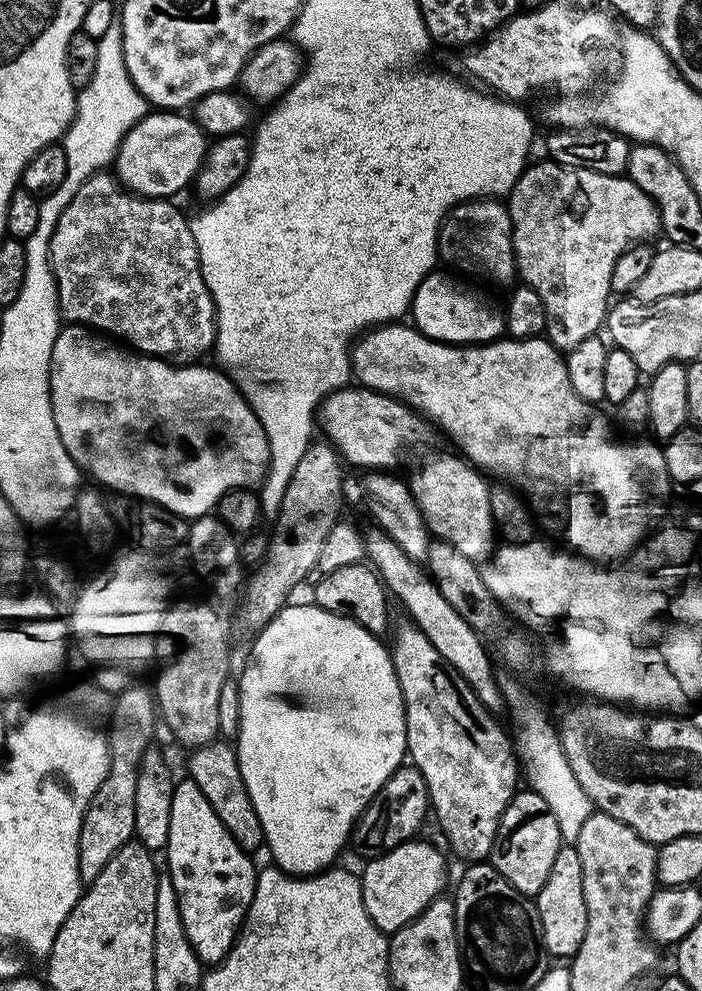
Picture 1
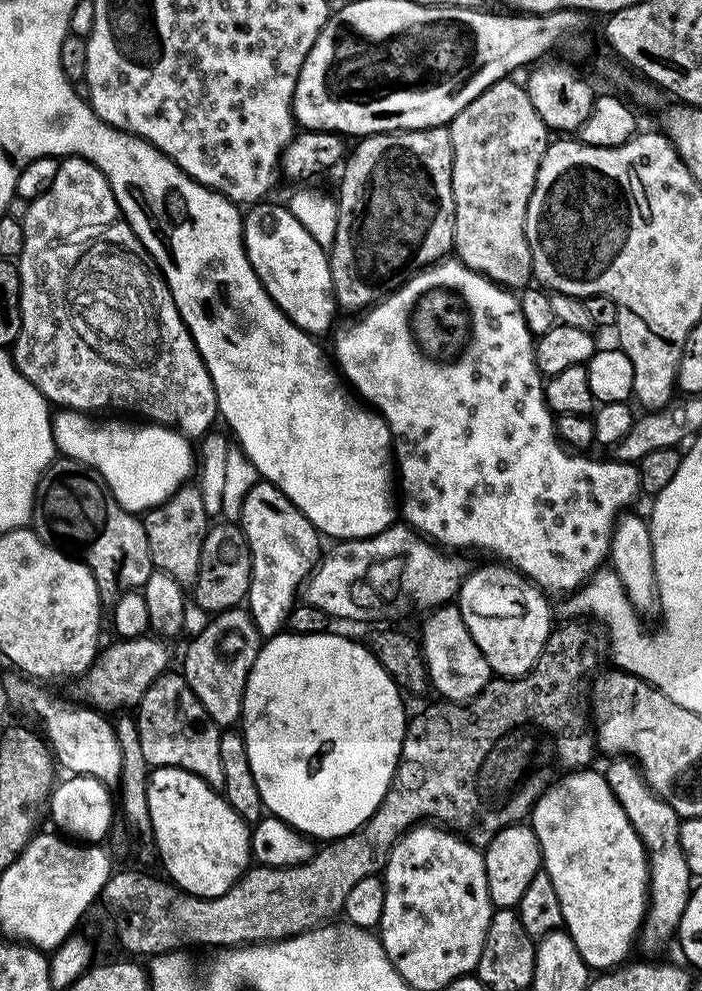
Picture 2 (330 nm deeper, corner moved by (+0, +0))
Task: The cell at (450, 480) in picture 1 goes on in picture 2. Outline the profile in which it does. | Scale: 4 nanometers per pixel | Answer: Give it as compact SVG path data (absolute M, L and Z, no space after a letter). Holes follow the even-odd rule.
M500 562L491 563L461 579L458 607L462 622L493 673L524 676L535 669L541 654L548 648L548 637L554 627L549 597L515 568Z

